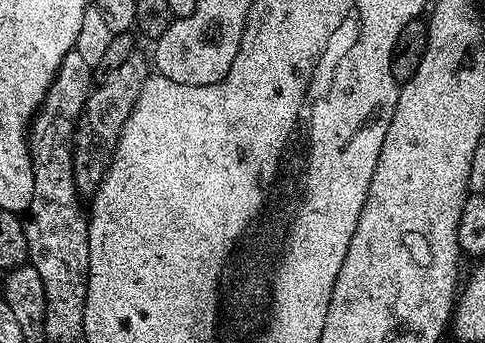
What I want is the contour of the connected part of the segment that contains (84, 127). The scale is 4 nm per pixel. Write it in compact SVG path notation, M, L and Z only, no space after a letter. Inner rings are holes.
M134 51L119 67L111 69L110 76L103 83L101 80L91 90L88 101L82 108L82 115L78 119L78 126L74 128L74 180L79 192L94 193L103 186L106 171L120 141L120 133L128 117L134 112L134 106L140 97L140 89L144 89L151 74L151 60Z

